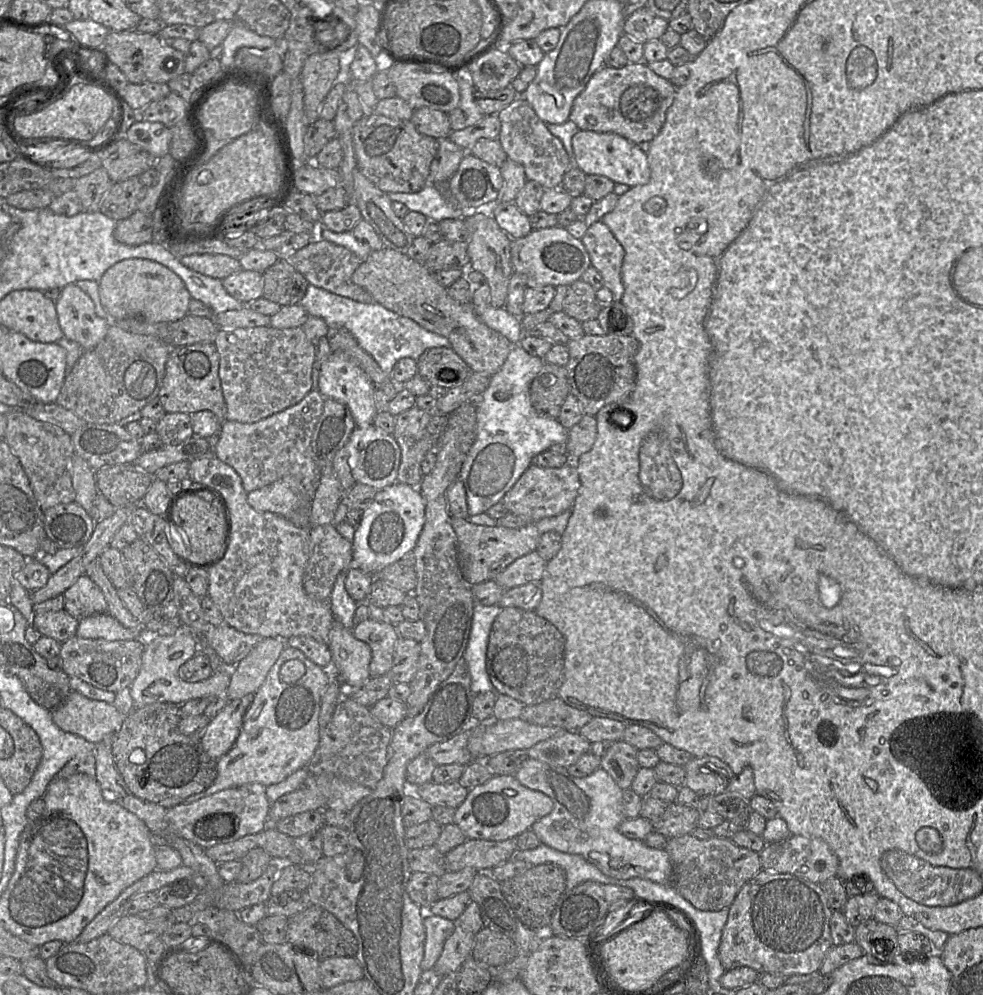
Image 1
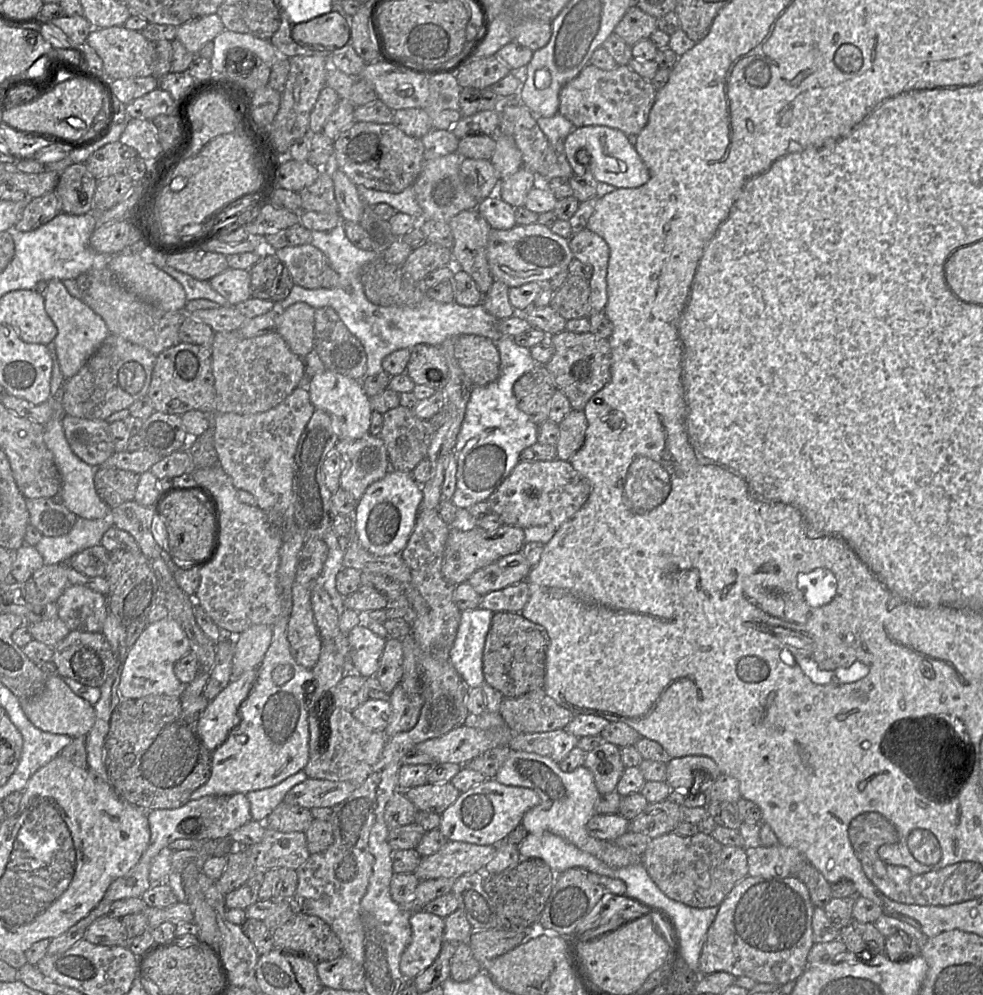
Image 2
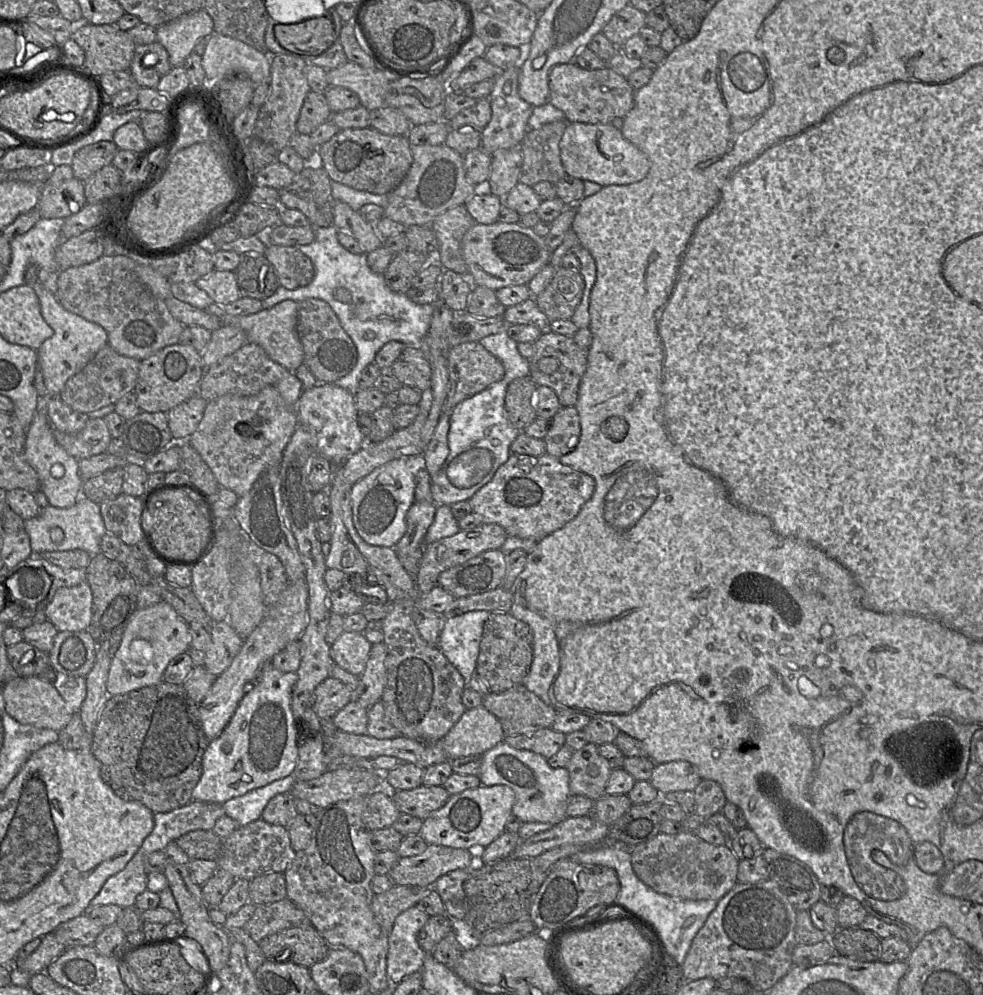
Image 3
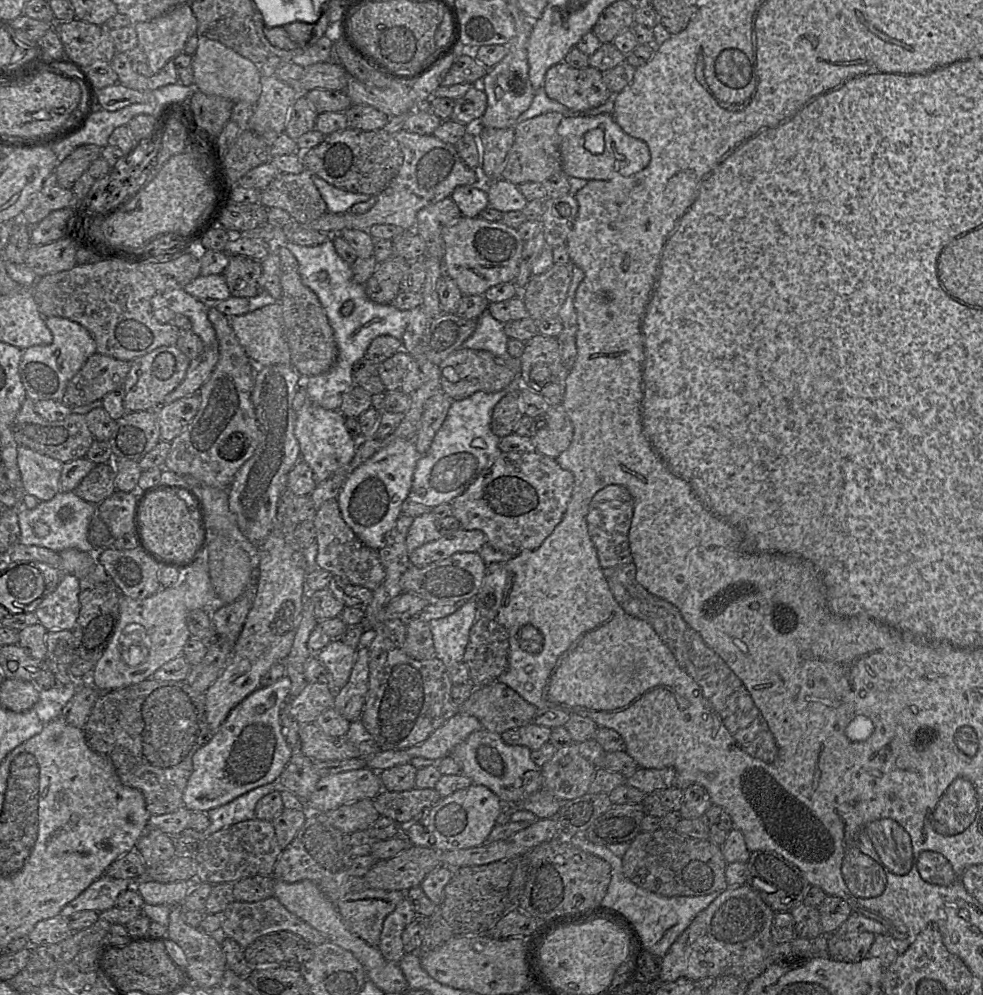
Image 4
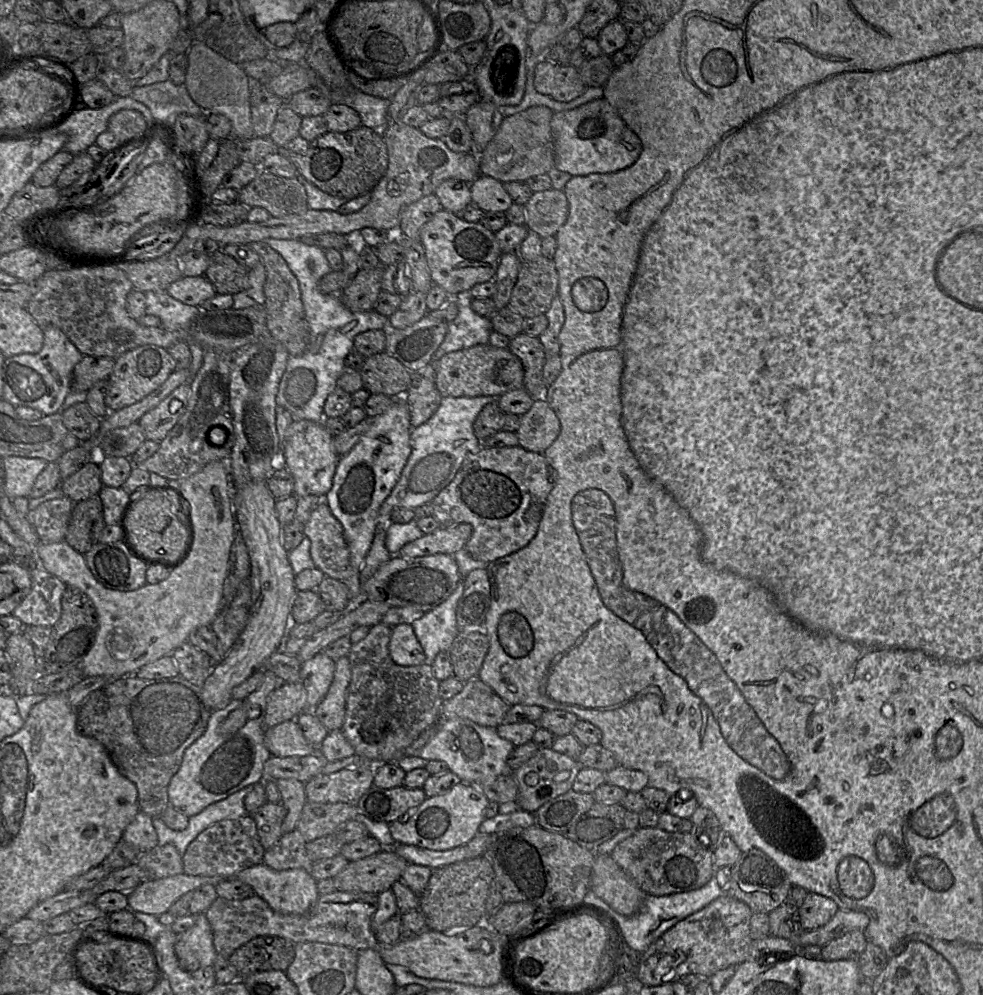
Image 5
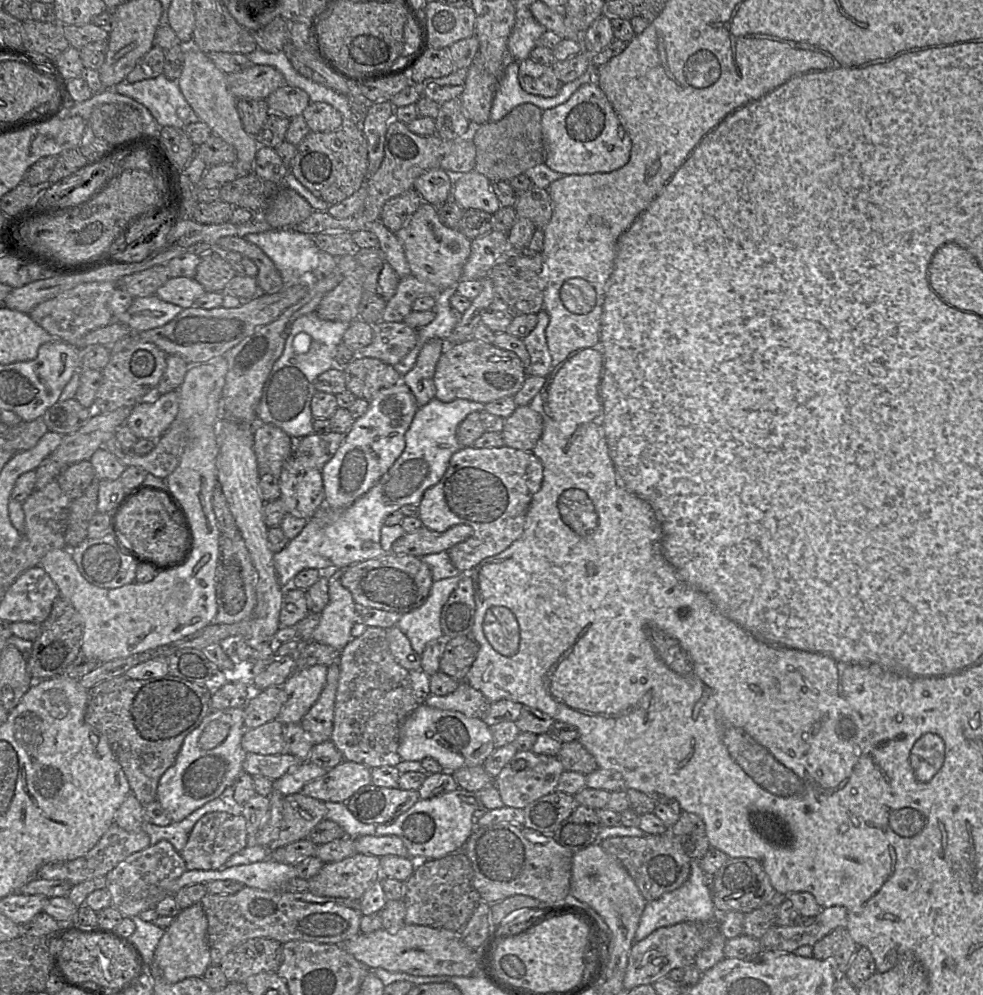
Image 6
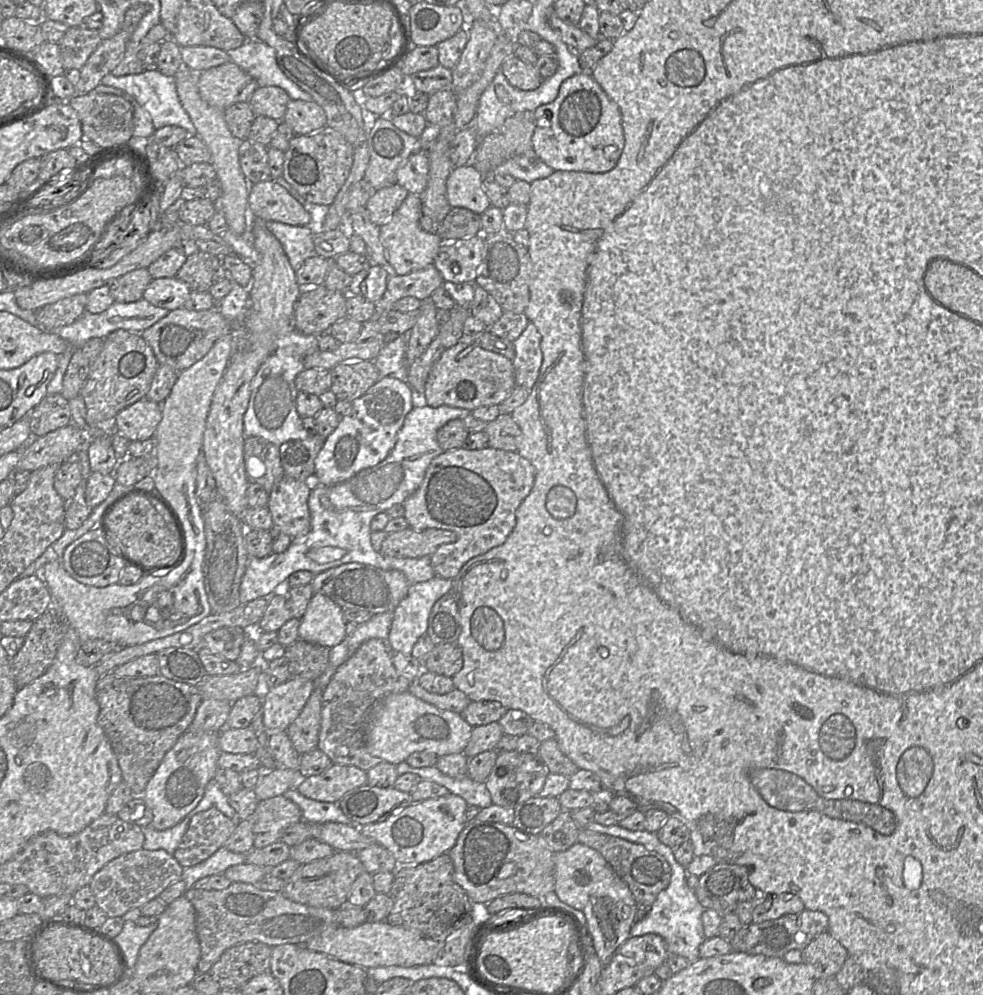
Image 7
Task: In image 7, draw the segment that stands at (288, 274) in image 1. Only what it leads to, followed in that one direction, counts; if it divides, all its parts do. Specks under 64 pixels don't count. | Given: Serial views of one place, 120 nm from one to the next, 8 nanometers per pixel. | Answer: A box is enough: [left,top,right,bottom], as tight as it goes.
[176,251,228,292]

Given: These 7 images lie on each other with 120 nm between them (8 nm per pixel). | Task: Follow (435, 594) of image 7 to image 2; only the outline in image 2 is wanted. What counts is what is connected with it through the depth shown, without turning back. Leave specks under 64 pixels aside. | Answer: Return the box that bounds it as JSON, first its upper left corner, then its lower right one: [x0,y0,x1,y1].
[450,608,494,689]

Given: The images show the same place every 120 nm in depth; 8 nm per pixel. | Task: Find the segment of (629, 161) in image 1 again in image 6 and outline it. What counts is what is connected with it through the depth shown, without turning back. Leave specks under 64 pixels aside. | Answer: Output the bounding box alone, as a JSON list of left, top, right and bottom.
[541,82,631,175]

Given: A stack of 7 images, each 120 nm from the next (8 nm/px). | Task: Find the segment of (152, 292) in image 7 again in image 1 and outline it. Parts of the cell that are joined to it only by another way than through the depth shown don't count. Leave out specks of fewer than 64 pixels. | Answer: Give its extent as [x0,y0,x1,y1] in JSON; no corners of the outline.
[221,269,263,303]

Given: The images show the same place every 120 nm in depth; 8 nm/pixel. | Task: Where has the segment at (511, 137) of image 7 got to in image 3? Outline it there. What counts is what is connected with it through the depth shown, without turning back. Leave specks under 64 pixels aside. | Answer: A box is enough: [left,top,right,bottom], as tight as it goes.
[519,120,567,187]

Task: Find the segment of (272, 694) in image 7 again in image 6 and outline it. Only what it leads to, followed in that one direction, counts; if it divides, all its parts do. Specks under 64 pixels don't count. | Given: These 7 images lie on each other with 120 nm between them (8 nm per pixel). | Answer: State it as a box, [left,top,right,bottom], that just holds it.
[276,665,328,725]

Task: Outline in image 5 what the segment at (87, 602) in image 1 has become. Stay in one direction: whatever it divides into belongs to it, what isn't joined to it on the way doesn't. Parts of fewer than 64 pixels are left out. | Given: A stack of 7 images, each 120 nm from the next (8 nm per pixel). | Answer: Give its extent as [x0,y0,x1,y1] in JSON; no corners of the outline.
[12,566,68,627]

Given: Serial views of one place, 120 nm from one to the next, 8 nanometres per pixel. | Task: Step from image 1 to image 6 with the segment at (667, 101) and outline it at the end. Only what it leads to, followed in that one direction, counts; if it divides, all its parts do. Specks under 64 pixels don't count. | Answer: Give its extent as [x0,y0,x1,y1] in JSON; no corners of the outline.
[518,58,563,98]

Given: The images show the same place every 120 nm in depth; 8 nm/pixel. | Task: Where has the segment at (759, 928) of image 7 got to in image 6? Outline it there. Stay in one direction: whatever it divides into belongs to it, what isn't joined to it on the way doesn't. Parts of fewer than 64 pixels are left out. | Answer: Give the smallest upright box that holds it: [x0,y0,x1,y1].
[759,906,847,953]

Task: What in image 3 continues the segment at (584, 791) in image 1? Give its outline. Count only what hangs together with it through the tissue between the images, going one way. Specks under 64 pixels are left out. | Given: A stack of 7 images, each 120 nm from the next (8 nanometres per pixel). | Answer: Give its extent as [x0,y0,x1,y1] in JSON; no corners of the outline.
[478,741,571,824]

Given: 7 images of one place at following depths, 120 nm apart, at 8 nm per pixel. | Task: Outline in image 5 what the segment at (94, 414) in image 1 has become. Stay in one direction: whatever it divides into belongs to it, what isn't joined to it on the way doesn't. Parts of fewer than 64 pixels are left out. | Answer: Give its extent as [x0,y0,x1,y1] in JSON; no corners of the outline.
[71,355,114,392]

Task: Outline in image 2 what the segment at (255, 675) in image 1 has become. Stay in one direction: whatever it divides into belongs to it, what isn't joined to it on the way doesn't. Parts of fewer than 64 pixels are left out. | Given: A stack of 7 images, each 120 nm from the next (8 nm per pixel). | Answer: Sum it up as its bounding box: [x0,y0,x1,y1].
[232,624,272,678]

